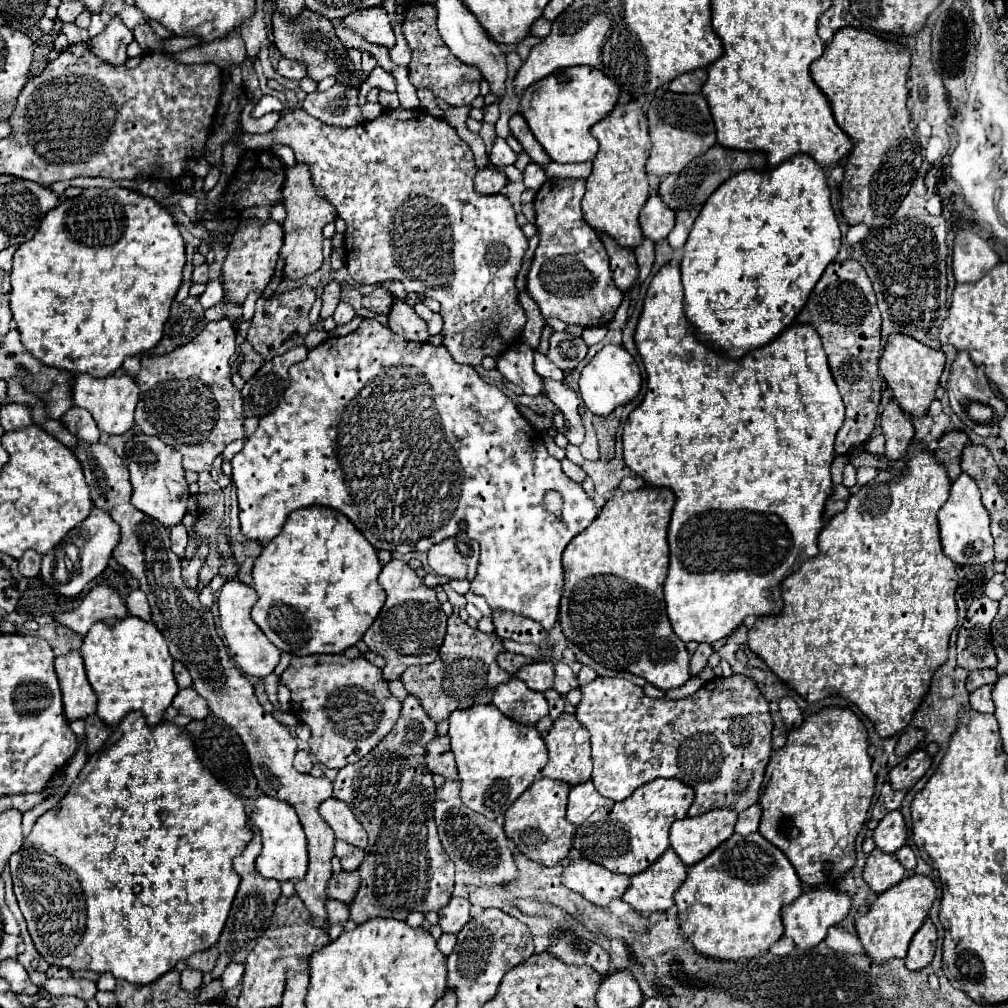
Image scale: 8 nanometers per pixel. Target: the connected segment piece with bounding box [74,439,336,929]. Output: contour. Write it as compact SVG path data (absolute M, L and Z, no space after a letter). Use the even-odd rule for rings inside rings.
M78 439L74 455L82 463L86 481L90 485L92 505L96 509L104 509L112 513L110 517L120 525L122 539L112 557L118 561L118 565L122 565L130 575L138 579L140 589L148 595L148 603L152 609L152 621L160 629L160 633L166 637L170 655L188 667L194 679L194 689L208 701L210 711L238 731L250 755L252 773L256 775L258 787L264 791L264 795L274 797L274 799L284 799L296 809L300 823L304 827L306 839L308 839L308 857L310 857L306 877L294 883L296 895L304 901L306 909L310 911L312 925L320 929L328 929L328 913L324 905L328 901L326 889L332 879L330 861L334 857L336 839L334 839L330 825L320 817L318 807L322 801L332 797L332 781L314 779L312 775L302 775L292 767L294 755L298 751L296 739L290 735L288 727L278 723L272 717L272 713L266 713L262 709L262 705L256 699L252 683L246 679L246 675L240 669L234 667L224 641L218 637L212 611L208 611L200 603L196 591L190 589L182 577L180 559L170 549L168 529L160 525L156 519L140 513L130 503L132 485L130 485L130 473L128 473L126 463L108 445L88 443L82 439Z

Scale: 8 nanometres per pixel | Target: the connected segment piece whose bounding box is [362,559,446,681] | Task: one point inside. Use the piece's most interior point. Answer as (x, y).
(410, 628)

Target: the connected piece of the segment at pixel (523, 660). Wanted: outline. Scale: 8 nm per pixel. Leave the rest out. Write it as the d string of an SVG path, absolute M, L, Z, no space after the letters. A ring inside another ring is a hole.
M500 653L500 655L498 655L498 665L500 665L504 671L508 671L510 675L516 675L522 665L532 663L532 661L534 661L532 657L524 657L524 655L516 655L516 653Z

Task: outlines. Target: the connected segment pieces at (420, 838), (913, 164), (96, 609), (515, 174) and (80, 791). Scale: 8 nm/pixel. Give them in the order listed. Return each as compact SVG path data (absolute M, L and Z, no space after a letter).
M408 695L402 701L400 717L394 729L372 749L366 757L362 757L356 765L346 765L338 771L334 779L334 797L346 801L356 819L368 831L368 853L364 863L360 865L362 883L360 889L350 903L350 919L354 923L364 923L374 917L390 917L390 919L406 919L412 911L440 911L452 897L454 889L454 865L452 859L442 853L442 845L434 825L434 781L432 773L426 767L426 745L436 737L436 723L428 717L420 699Z
M844 27L838 29L832 41L826 43L822 57L810 65L810 75L818 89L826 95L830 109L834 113L840 129L852 139L854 149L846 163L846 175L842 183L842 213L850 225L864 223L868 227L884 225L900 207L902 199L910 191L910 181L922 165L920 143L910 127L910 113L906 109L908 101L908 69L910 69L910 51L898 41L884 41L864 29Z
M98 585L94 587L80 603L78 609L70 613L56 615L56 623L62 623L84 637L96 621L106 621L108 625L128 617L128 609L112 587Z
M488 160L487 166L490 168L499 170L501 172L504 171L505 175L507 176L508 180L511 182L520 182L523 181L523 173L521 171L518 171L514 165L505 166L505 167L496 167L491 163L490 160Z
M130 711L120 721L118 729L108 737L104 749L88 757L84 769L70 785L60 805L38 817L32 833L24 839L22 849L10 857L10 873L20 911L28 923L32 941L44 961L48 961L50 965L68 967L72 971L92 969L96 973L112 973L116 979L148 985L156 981L156 977L168 973L180 959L188 959L192 953L204 951L218 941L228 919L236 889L240 885L240 875L234 871L232 861L244 851L250 839L252 831L248 829L244 799L218 783L218 779L200 763L192 737L182 727L168 721L150 727L140 711Z

